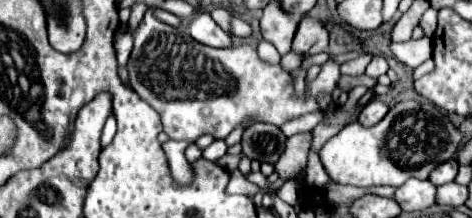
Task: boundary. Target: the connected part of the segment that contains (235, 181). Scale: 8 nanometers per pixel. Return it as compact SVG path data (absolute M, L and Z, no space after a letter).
M238 168L230 173L230 181L227 185L228 194L239 194L253 197L261 190L257 185L249 182Z

